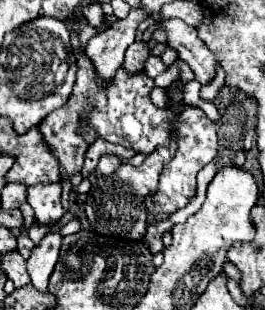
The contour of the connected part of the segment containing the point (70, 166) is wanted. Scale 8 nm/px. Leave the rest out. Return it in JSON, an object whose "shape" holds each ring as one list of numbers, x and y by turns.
{"shape":[[72,32,72,44,74,44,74,54,78,58,78,74,76,74,74,92,60,110,54,110,40,124,46,144,52,148,52,152,60,160,62,176,72,176,82,170,84,154,88,150,88,144,82,140,78,132,82,128,82,116,86,116,88,126,96,128,98,136,106,138,108,142,128,146,136,152,148,154,148,152,154,152,158,146,168,146,170,130,176,118,172,110,156,108,150,102,154,80,148,78,144,72,130,76,124,68,120,68,112,84,102,86,102,82,98,82,98,74,94,74,94,66,90,66,86,54,80,50,80,40,76,32]]}

